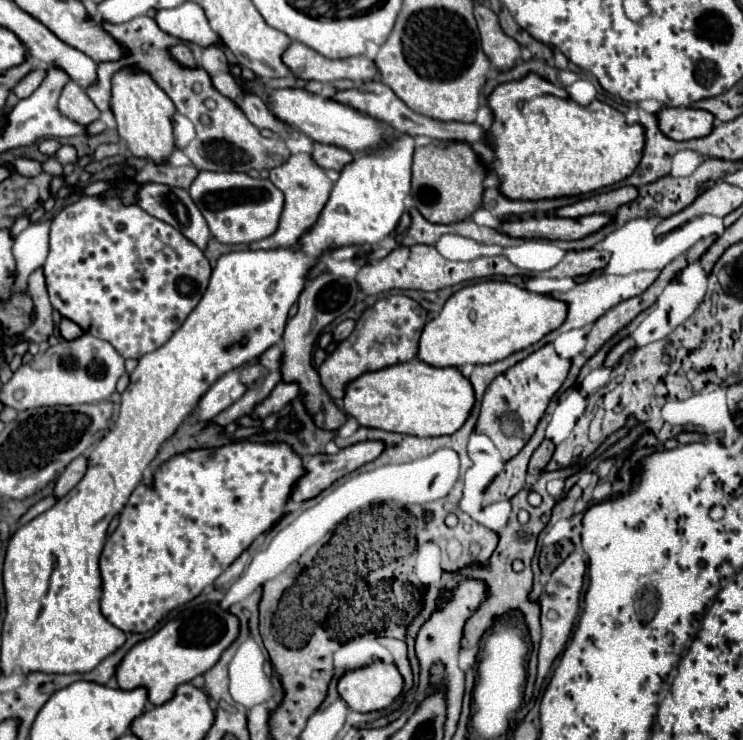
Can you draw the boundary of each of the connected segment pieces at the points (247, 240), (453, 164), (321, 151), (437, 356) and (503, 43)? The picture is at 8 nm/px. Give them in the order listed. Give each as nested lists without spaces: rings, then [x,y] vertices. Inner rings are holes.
[[[199,172],[189,194],[207,220],[211,234],[223,244],[251,244],[271,236],[283,212],[283,192],[271,180],[251,178],[243,172]]]
[[[449,142],[445,146],[421,146],[413,156],[413,182],[411,196],[417,210],[435,224],[453,224],[471,218],[481,208],[487,164],[465,142]]]
[[[315,144],[313,150],[313,158],[315,162],[325,168],[325,170],[337,170],[341,172],[341,168],[349,162],[353,162],[353,154],[339,148],[339,146],[331,146],[331,144]]]
[[[479,282],[455,292],[443,306],[441,314],[429,320],[419,338],[417,360],[435,366],[493,364],[557,330],[567,316],[563,302],[545,294],[523,290],[511,282]]]
[[[475,4],[475,20],[479,24],[483,52],[487,54],[489,62],[497,70],[513,68],[521,58],[521,46],[501,30],[497,14],[487,6]]]

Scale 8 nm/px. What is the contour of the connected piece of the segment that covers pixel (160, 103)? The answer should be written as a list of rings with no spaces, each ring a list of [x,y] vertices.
[[[121,70],[113,76],[111,110],[117,120],[119,136],[127,142],[127,148],[137,158],[149,158],[155,164],[167,164],[175,150],[173,114],[175,106],[171,98],[151,80],[147,72]]]

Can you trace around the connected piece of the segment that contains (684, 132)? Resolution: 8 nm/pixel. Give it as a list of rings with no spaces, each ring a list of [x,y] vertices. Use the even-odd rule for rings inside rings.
[[[663,108],[657,112],[661,132],[673,140],[691,140],[707,136],[713,130],[715,116],[697,108]]]

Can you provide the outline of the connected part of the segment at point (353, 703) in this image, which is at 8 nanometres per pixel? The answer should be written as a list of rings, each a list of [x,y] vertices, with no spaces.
[[[377,660],[369,666],[347,672],[339,680],[337,690],[351,710],[375,712],[389,708],[397,700],[403,690],[403,676],[397,672],[395,664]]]

